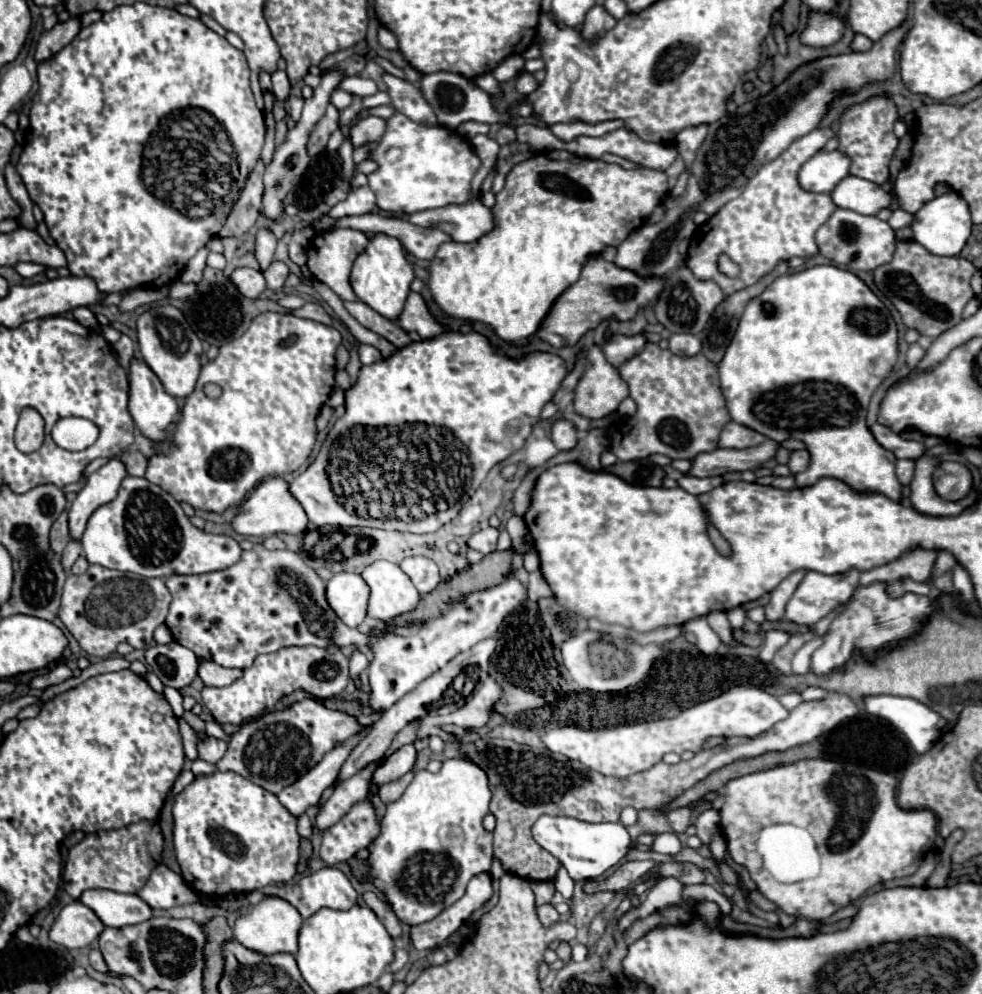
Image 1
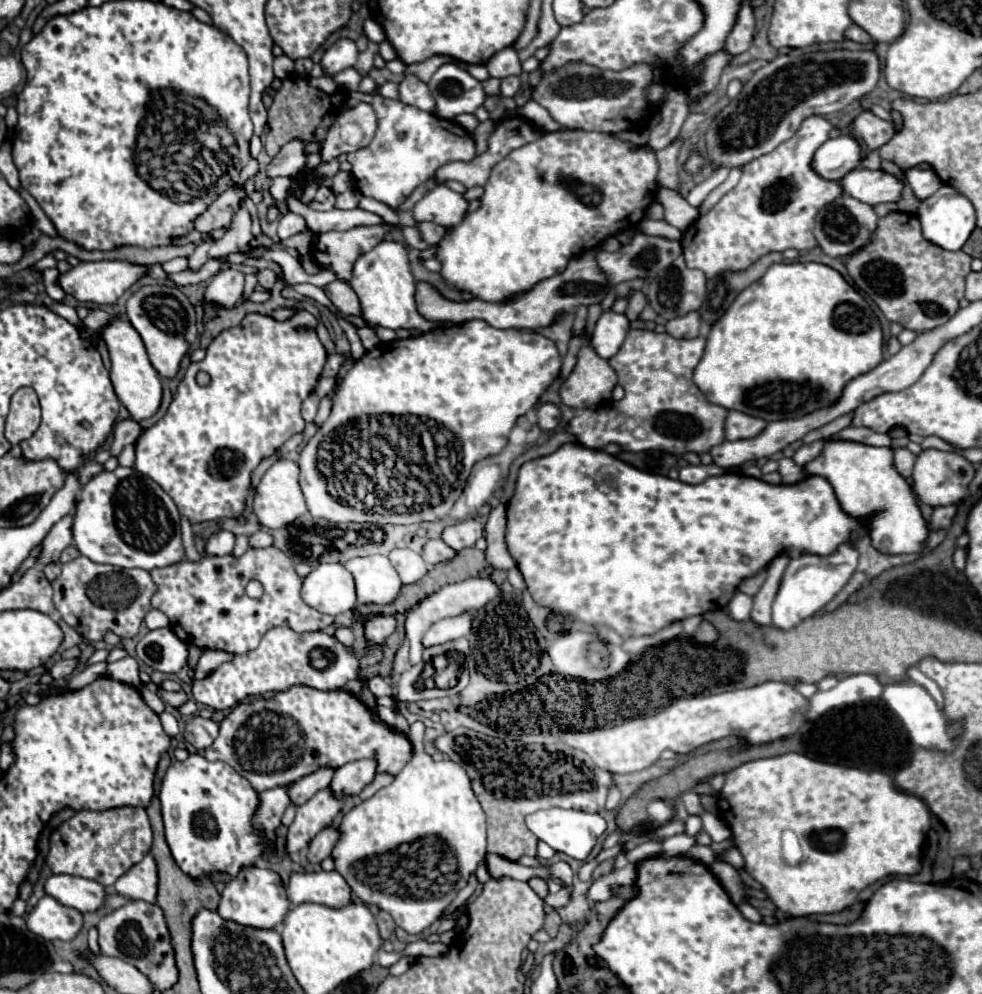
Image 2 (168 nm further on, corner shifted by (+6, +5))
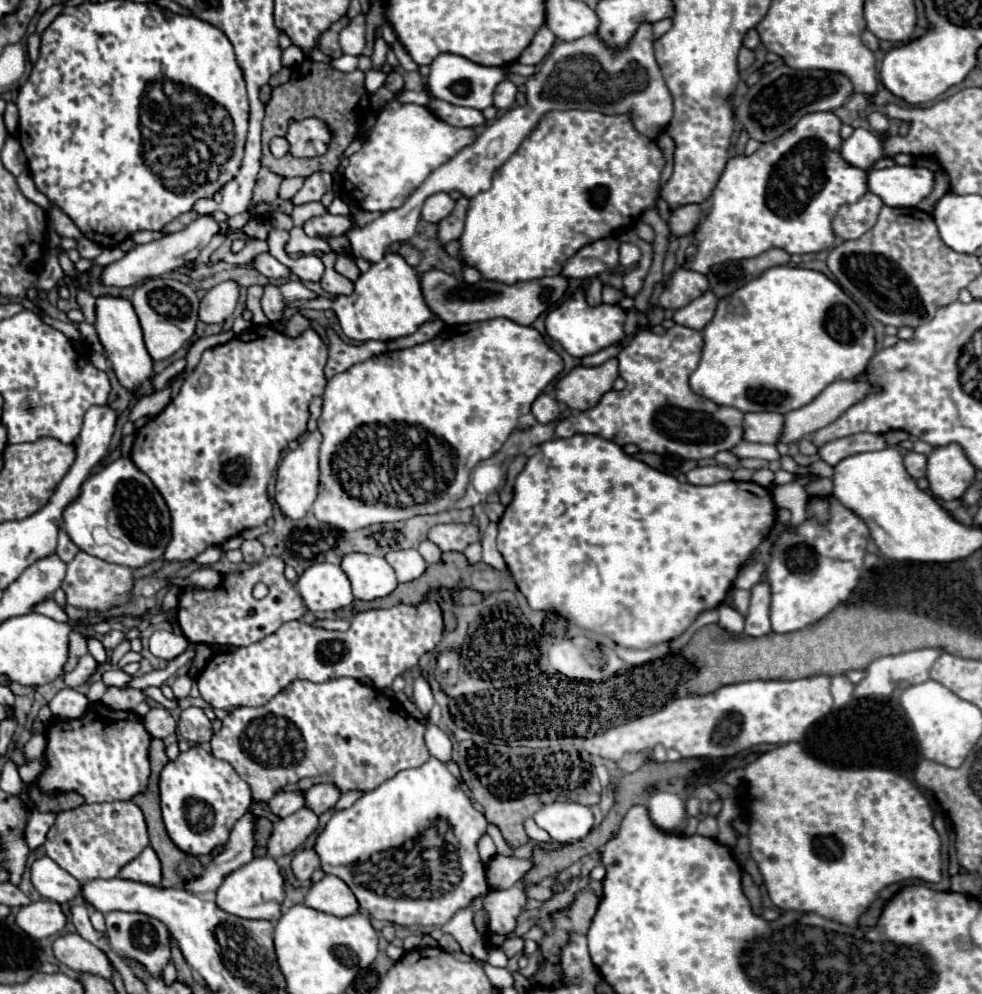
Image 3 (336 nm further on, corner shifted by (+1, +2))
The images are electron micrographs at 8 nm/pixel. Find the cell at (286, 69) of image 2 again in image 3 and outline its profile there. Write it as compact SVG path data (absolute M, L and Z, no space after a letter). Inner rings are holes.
M290 45L290 47L284 49L284 53L282 53L282 63L284 63L286 67L296 67L296 65L302 63L304 57L306 57L306 55L302 53L302 49L300 49L298 45Z

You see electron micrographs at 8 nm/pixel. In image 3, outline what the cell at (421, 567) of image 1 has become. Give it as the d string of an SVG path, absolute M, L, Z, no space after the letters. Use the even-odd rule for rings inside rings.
M404 549L404 551L390 551L384 555L386 561L396 571L396 579L400 583L414 581L426 571L426 561L416 549Z

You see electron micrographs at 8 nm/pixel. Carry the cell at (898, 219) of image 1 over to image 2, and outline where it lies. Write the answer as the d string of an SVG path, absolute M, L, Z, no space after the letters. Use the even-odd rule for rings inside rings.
M919 168L907 170L907 180L909 180L911 188L913 188L913 194L915 194L919 200L929 198L929 196L931 196L935 190L939 190L939 186L943 184L933 170L919 170Z

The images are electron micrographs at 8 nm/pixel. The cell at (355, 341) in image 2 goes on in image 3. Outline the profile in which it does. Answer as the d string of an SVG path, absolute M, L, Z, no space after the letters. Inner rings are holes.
M290 281L286 285L280 287L282 295L284 295L284 303L292 303L296 299L310 299L310 297L317 297L312 289L308 289L302 281Z

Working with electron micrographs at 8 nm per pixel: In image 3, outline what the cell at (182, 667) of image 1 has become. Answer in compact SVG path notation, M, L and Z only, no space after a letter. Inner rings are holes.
M160 629L160 631L154 631L150 635L150 651L152 651L152 655L156 655L160 659L170 661L176 655L180 655L186 647L188 647L188 641L178 631L164 631L164 629Z

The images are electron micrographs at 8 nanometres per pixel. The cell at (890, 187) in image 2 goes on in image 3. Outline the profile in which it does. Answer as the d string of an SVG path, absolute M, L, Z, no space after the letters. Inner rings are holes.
M892 165L868 173L868 191L876 193L888 207L916 207L932 193L934 173L926 167Z

